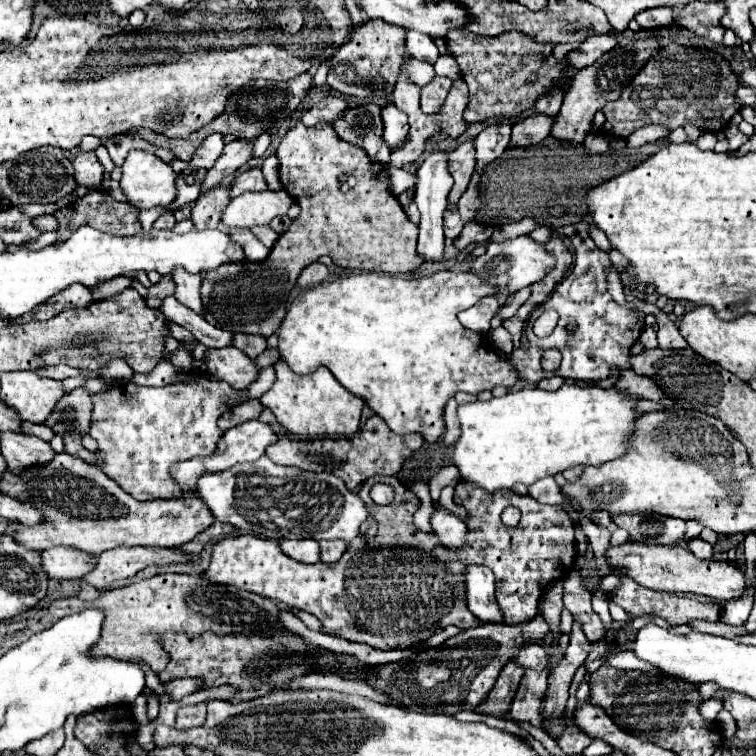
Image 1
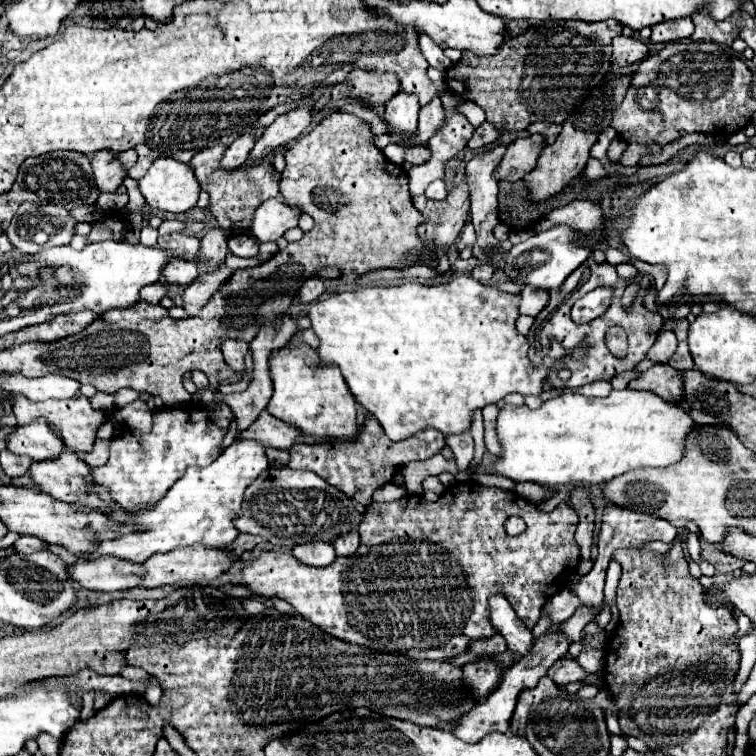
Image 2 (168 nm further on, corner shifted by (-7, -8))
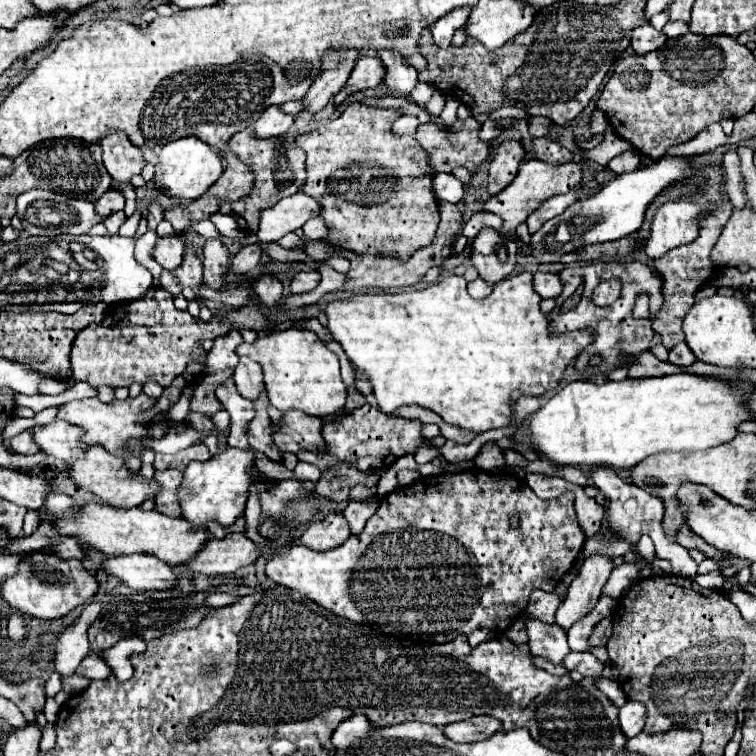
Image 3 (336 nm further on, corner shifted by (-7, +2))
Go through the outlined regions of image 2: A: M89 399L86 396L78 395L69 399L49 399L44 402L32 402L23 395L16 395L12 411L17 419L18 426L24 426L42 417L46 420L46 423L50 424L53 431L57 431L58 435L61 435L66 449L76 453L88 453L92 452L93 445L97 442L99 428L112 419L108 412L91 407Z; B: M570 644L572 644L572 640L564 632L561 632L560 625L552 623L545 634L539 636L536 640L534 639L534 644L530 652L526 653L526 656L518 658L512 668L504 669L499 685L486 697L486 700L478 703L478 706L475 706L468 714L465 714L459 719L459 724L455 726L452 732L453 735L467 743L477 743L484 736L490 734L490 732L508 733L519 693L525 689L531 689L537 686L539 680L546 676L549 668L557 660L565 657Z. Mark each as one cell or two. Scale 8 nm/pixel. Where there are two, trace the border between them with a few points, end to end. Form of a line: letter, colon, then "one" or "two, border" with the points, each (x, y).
A: one
B: one

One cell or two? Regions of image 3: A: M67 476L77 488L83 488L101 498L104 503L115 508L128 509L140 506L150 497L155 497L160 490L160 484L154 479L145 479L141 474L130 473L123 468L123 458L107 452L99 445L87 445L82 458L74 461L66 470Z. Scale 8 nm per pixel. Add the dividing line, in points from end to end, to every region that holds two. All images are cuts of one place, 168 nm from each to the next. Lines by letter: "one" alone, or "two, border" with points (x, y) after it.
A: one

